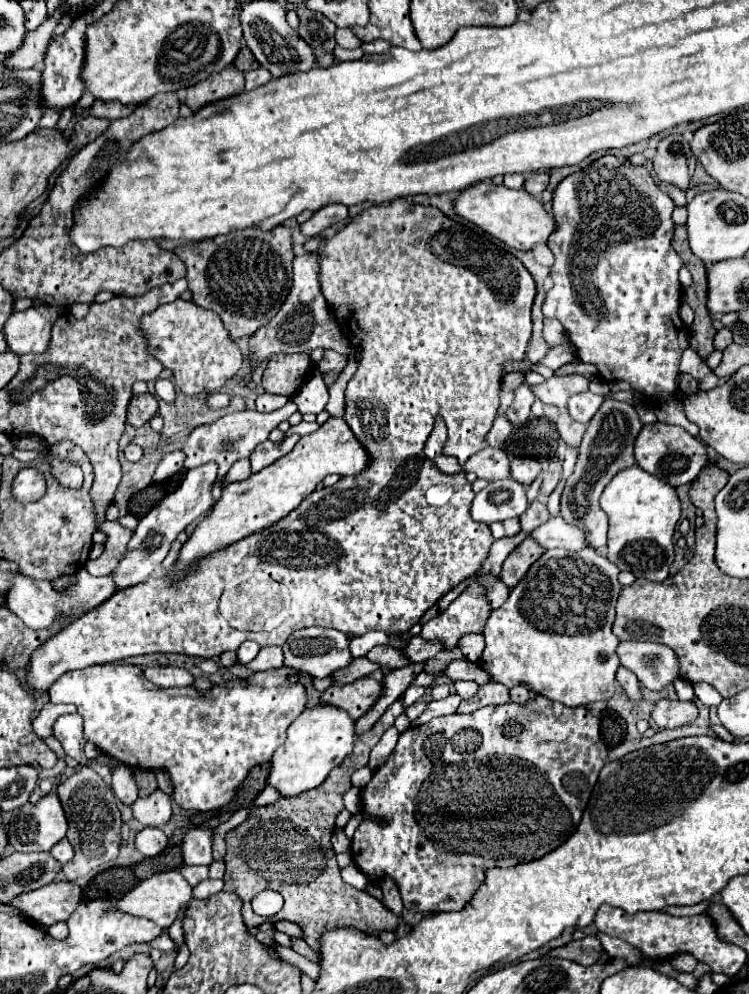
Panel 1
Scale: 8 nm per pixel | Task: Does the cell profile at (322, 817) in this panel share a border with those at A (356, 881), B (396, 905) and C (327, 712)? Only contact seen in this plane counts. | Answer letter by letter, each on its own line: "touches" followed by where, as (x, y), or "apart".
A: touches (347, 882)
B: touches (389, 909)
C: touches (327, 775)

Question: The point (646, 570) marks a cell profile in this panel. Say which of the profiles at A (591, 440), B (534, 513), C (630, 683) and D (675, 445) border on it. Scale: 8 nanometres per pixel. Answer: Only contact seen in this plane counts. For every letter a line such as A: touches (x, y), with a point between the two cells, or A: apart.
A: touches (603, 509)
B: apart
C: apart
D: touches (655, 475)

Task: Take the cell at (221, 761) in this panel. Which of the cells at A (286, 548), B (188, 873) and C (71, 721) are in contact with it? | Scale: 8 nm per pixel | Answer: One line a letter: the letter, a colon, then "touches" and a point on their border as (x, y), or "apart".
A: touches (77, 669)
B: apart
C: touches (82, 725)

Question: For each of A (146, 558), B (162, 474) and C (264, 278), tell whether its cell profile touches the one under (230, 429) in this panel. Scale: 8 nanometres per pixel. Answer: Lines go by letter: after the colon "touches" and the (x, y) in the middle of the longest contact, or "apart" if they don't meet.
A: touches (206, 464)
B: touches (184, 457)
C: apart

